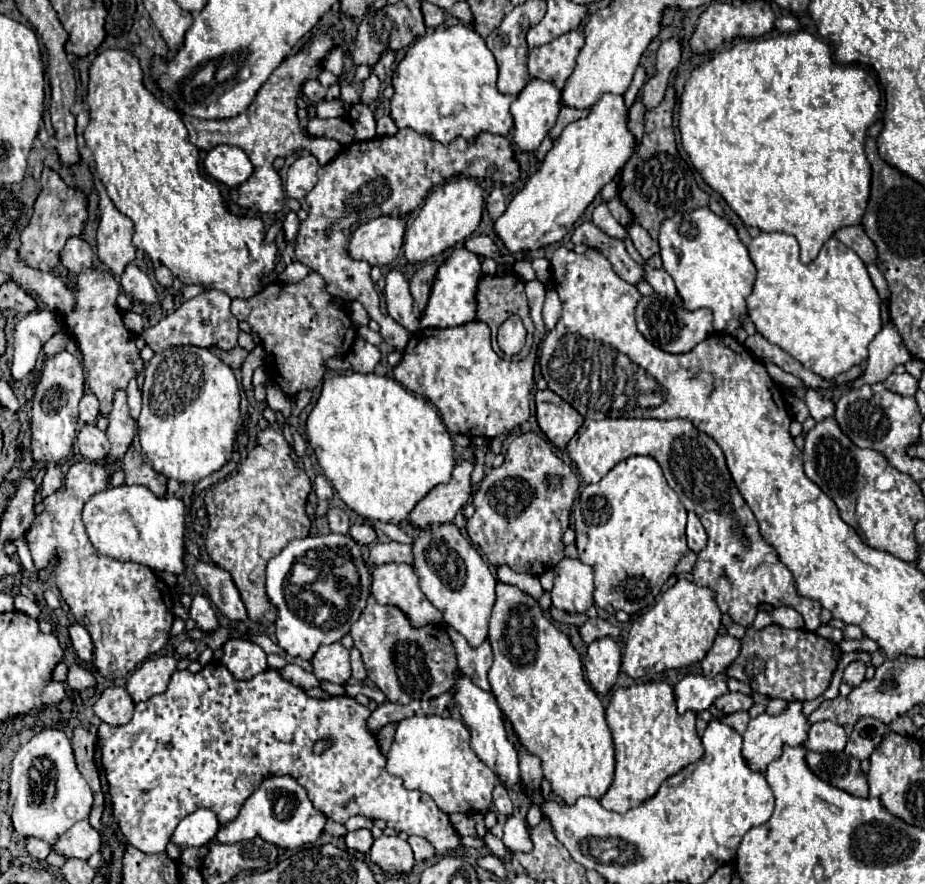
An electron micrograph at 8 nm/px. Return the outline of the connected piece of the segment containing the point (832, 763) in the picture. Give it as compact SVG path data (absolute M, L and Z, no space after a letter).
M806 752L808 768L824 782L854 794L854 796L868 796L866 774L860 770L860 762L848 758L848 754L820 754L820 752Z

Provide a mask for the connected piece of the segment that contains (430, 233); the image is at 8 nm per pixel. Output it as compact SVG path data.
M456 176L442 186L436 186L428 194L412 226L406 230L404 240L406 258L410 262L426 262L442 254L444 250L456 246L458 242L464 242L478 228L482 212L484 212L484 190L474 178Z

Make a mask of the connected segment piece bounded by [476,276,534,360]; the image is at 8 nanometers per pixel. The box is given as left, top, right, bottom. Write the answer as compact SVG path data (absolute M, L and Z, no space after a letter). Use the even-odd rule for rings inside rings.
M484 276L484 278L480 280L480 284L478 284L476 302L478 302L476 320L482 320L482 322L486 322L486 324L490 326L494 352L496 352L500 358L510 358L510 360L522 360L522 358L526 358L528 352L530 352L530 344L532 344L534 322L532 322L530 312L528 312L528 300L526 300L526 294L524 294L524 282L522 282L520 278L516 278L516 276L504 276L504 278L500 278L500 276ZM512 314L518 314L518 316L522 318L522 322L524 322L524 326L526 326L526 330L528 330L528 340L526 340L526 346L522 348L520 354L516 354L516 356L506 356L506 354L496 346L496 332L498 332L498 328L504 324L504 320L506 320L508 316L512 316Z

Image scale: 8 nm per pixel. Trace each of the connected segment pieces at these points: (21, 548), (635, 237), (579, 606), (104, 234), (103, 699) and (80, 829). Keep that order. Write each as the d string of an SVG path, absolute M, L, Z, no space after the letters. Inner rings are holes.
M16 538L16 540L12 540L12 542L14 542L14 546L16 546L16 554L18 554L18 558L20 558L22 568L28 570L28 572L32 572L32 574L36 574L36 568L34 568L34 564L32 564L32 556L30 556L30 550L28 550L26 540L24 540L24 538Z
M632 224L628 228L628 236L634 244L634 248L640 252L640 256L646 260L646 258L652 258L656 252L658 252L658 244L648 236L648 232L642 228L642 226L636 226Z
M562 558L554 568L552 604L566 614L584 614L594 606L594 584L592 568L580 560Z
M94 180L94 184L100 198L100 224L96 246L98 258L112 270L114 276L122 276L136 254L136 248L132 244L134 224L128 216L116 210L102 183Z
M104 690L94 704L94 714L110 726L122 726L130 722L134 714L134 702L126 690Z
M88 820L76 822L54 844L54 852L58 852L64 858L88 860L98 850L100 850L100 834L90 826Z

